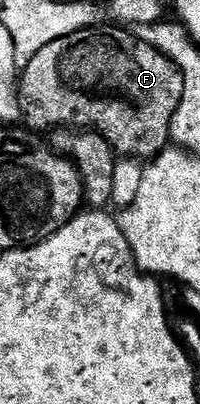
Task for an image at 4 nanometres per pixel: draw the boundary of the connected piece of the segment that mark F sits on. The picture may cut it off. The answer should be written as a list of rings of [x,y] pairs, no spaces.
[[[96,26],[86,28],[80,32],[69,34],[65,38],[57,38],[57,42],[49,42],[49,46],[45,46],[45,50],[37,50],[37,54],[33,54],[33,62],[29,62],[29,66],[25,66],[17,80],[19,115],[22,123],[28,129],[34,130],[39,134],[43,134],[43,131],[46,133],[48,130],[94,130],[100,136],[104,136],[112,148],[116,150],[128,148],[131,151],[128,153],[133,154],[135,160],[147,162],[168,147],[171,140],[173,114],[177,114],[177,106],[183,97],[183,75],[180,74],[179,67],[172,60],[165,58],[165,54],[161,54],[153,46],[149,46],[149,42],[141,42],[141,38],[137,38],[134,31],[128,30],[123,26],[110,27]]]

